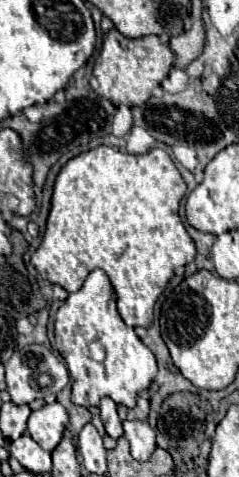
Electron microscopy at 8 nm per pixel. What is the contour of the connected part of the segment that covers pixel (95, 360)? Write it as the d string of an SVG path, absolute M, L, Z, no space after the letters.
M93 269L83 287L69 293L67 301L57 309L55 343L71 375L71 401L81 407L99 405L101 397L111 397L119 405L135 407L137 395L147 389L157 375L155 355L143 345L133 327L123 323L115 307L109 277L101 269Z

